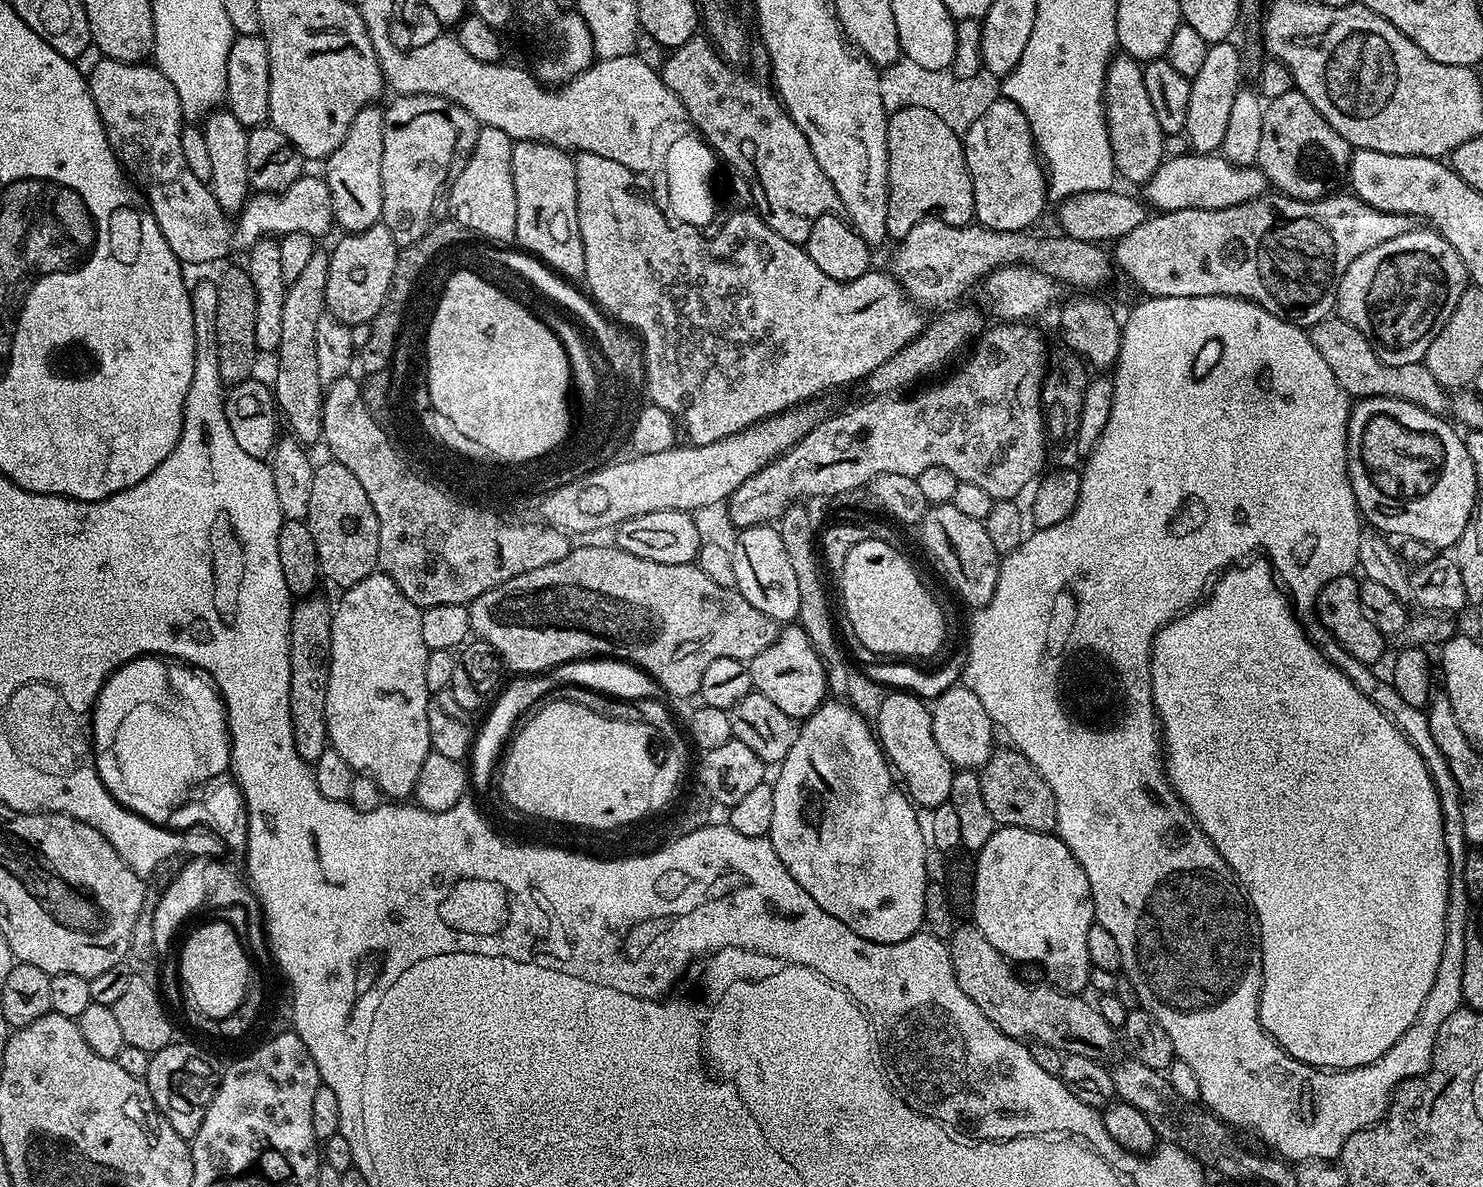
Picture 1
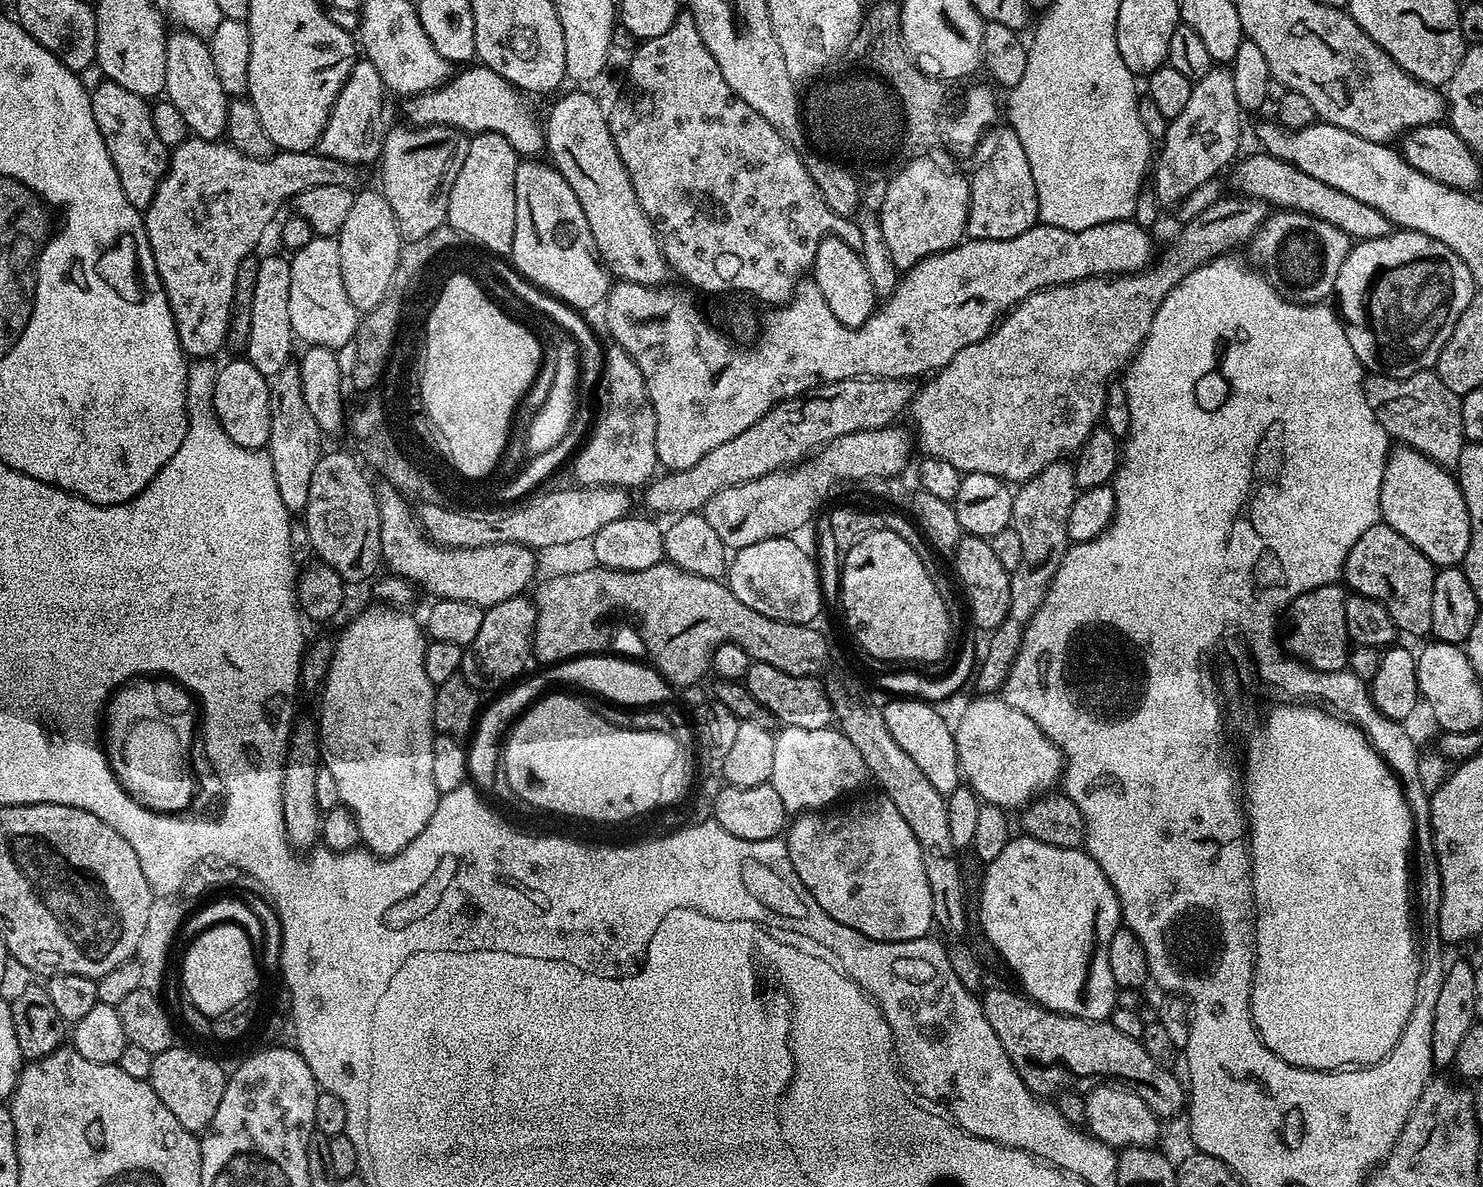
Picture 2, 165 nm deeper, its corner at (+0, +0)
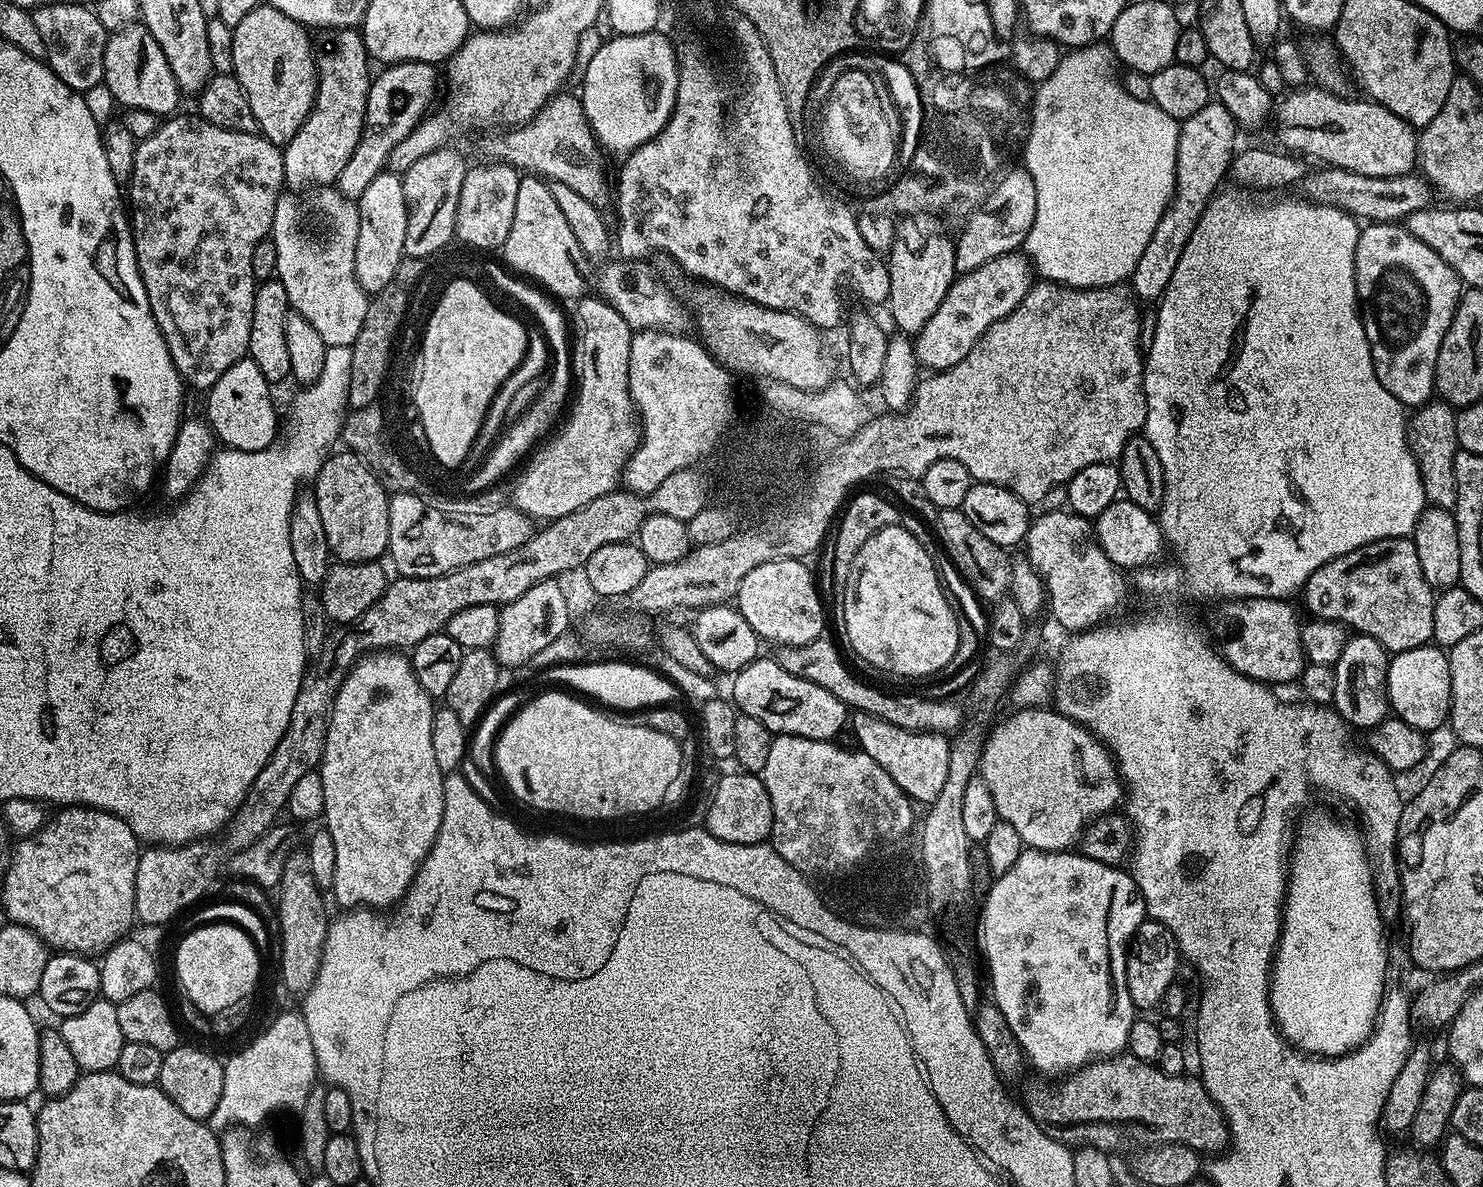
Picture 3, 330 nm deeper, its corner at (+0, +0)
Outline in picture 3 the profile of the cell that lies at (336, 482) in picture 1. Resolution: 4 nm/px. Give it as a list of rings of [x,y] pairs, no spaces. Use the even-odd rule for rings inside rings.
[[[340,450],[337,456],[329,455],[314,477],[314,491],[318,515],[322,517],[322,527],[326,530],[328,551],[337,561],[366,564],[379,561],[380,555],[383,557],[387,553],[390,496],[363,460],[347,450]]]

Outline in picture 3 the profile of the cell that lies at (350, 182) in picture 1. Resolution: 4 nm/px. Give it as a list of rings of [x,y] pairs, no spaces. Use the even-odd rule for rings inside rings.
[[[341,28],[331,33],[332,40],[328,40],[324,45],[319,45],[318,51],[315,53],[316,57],[316,71],[318,73],[318,83],[316,86],[316,101],[310,110],[310,114],[306,118],[304,125],[298,130],[298,134],[294,134],[294,138],[290,138],[288,144],[283,145],[282,151],[284,153],[284,183],[287,191],[304,192],[307,188],[320,188],[323,184],[328,186],[335,185],[338,174],[342,174],[342,166],[346,166],[346,162],[350,162],[350,154],[354,154],[354,150],[360,141],[360,135],[364,129],[364,115],[366,114],[366,98],[368,97],[368,85],[370,83],[370,72],[368,76],[368,64],[370,65],[370,53],[366,50],[364,45],[363,35],[356,28]]]

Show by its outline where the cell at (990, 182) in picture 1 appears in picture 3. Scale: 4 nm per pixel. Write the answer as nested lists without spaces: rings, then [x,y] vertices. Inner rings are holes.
[[[1017,166],[996,185],[991,185],[980,206],[973,209],[963,221],[964,229],[961,230],[960,237],[957,235],[954,240],[957,273],[978,270],[978,266],[990,262],[990,258],[1017,251],[1030,234],[1030,226],[1034,226],[1035,213],[1034,178],[1030,178],[1027,168]]]

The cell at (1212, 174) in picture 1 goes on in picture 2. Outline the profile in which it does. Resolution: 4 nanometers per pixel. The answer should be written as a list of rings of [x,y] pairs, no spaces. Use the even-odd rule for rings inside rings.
[[[1256,150],[1253,156],[1242,160],[1235,165],[1236,184],[1240,187],[1237,189],[1253,200],[1263,200],[1276,210],[1295,210],[1322,222],[1330,222],[1330,226],[1338,226],[1356,242],[1391,236],[1394,231],[1394,225],[1381,211],[1326,185],[1321,179],[1295,168],[1290,162],[1269,156],[1263,150]]]

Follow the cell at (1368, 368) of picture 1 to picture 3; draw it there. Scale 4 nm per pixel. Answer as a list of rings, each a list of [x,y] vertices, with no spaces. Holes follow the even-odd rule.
[[[1429,402],[1421,404],[1407,421],[1408,448],[1414,454],[1422,477],[1424,498],[1429,505],[1452,509],[1456,505],[1458,490],[1454,478],[1454,458],[1458,451],[1456,443],[1456,412],[1451,404]]]

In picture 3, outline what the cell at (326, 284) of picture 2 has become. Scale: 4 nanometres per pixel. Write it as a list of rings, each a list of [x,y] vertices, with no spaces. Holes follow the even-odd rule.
[[[282,198],[276,207],[274,214],[274,222],[272,223],[272,231],[270,239],[272,245],[276,247],[276,275],[275,279],[282,282],[282,286],[286,286],[286,298],[288,299],[291,311],[295,315],[306,318],[306,322],[310,322],[310,326],[314,326],[314,330],[318,330],[318,335],[322,337],[322,342],[328,347],[334,346],[351,346],[354,338],[358,338],[358,330],[362,330],[362,318],[366,318],[366,310],[370,299],[369,293],[362,290],[362,286],[356,277],[354,270],[354,254],[356,253],[356,239],[358,238],[358,222],[360,221],[360,209],[355,203],[341,203],[340,216],[316,216],[313,220],[307,220],[306,217],[300,216],[300,208],[294,201],[288,200],[292,198]]]

